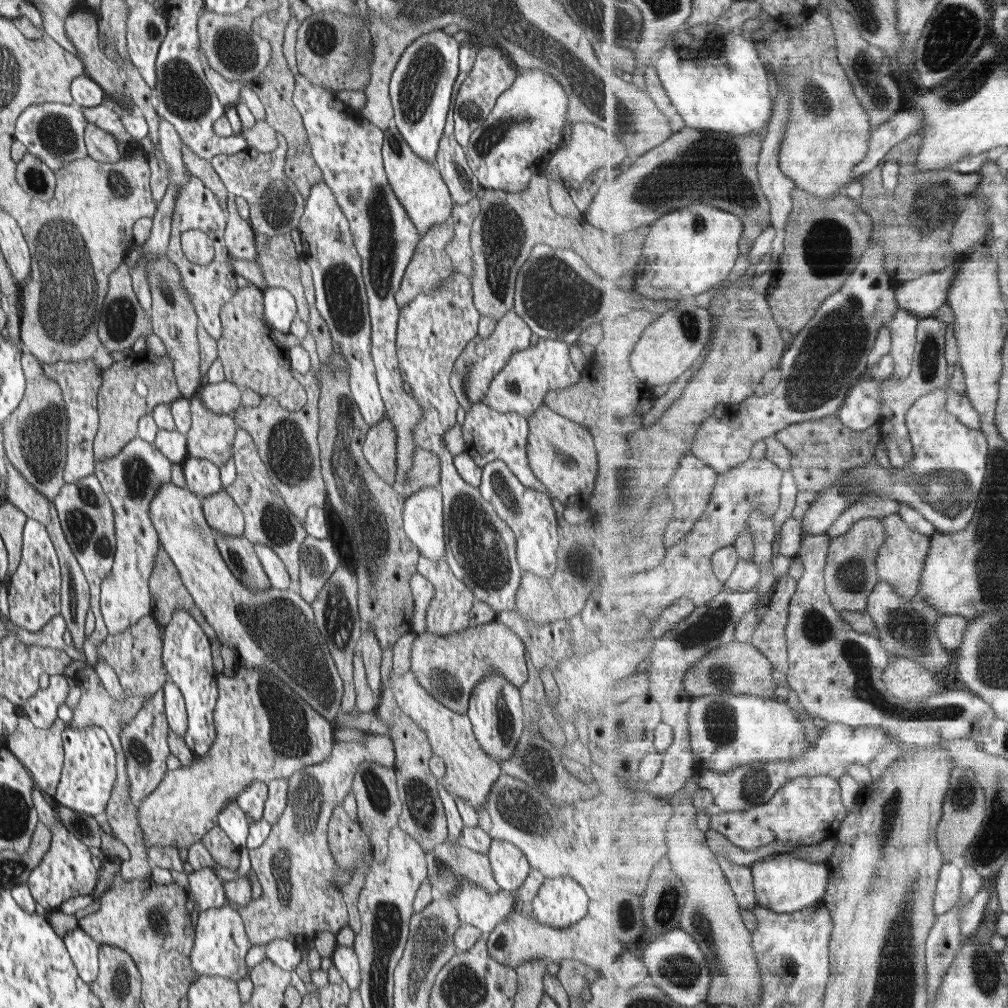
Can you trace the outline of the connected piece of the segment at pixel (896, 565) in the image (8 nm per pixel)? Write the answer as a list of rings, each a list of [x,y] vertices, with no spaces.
[[[901,513],[891,514],[885,517],[885,521],[887,522],[890,536],[889,542],[882,547],[879,558],[882,578],[895,584],[895,587],[904,596],[907,596],[908,600],[914,600],[914,597],[921,594],[927,562],[929,562],[931,552],[933,551],[933,538],[923,532],[914,530]]]

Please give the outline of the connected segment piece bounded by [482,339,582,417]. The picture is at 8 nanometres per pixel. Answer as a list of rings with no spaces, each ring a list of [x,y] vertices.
[[[540,339],[535,346],[516,352],[490,381],[490,388],[482,398],[482,403],[498,412],[532,416],[536,409],[545,404],[546,394],[550,390],[564,390],[581,379],[581,370],[570,359],[569,347],[562,340]]]

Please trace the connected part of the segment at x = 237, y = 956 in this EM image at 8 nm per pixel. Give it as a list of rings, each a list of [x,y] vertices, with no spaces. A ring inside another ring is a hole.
[[[230,904],[218,908],[209,908],[198,915],[195,926],[196,939],[190,953],[192,968],[196,976],[206,975],[215,978],[226,978],[238,982],[250,976],[251,968],[247,968],[246,956],[250,951],[250,939],[245,931],[241,914]]]

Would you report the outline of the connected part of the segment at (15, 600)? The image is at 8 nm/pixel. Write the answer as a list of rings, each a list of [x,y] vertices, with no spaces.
[[[28,519],[23,528],[22,556],[7,589],[9,619],[35,634],[53,616],[61,613],[61,566],[47,528],[37,520]]]

